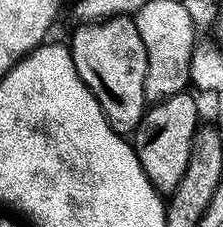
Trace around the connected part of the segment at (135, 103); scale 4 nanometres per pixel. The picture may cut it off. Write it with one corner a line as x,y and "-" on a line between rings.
119,16
103,18
100,22
91,22
77,27
79,30
68,39
70,55
76,64
76,72
80,80
96,96
108,124
117,134
133,135
134,129
140,124
142,115
148,109
148,99
144,96
144,76
146,75
146,53
140,40
140,32
136,28
133,17

